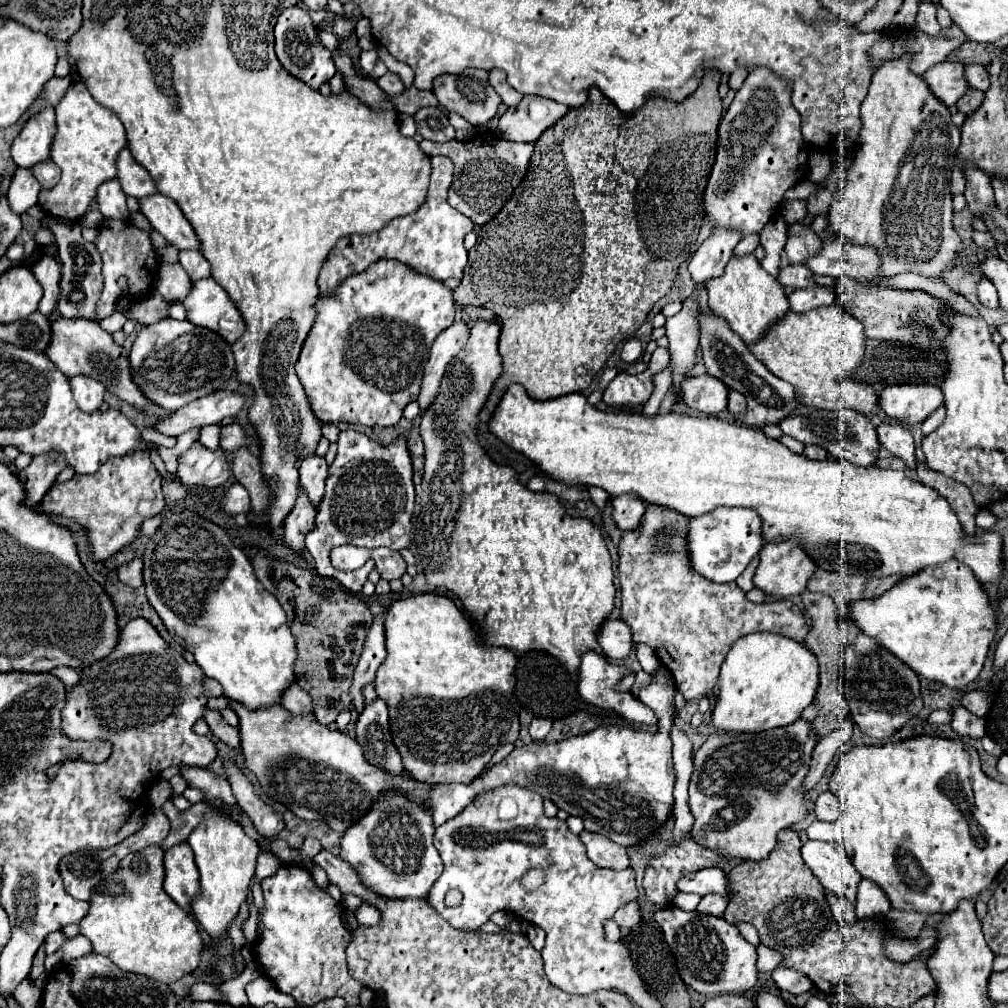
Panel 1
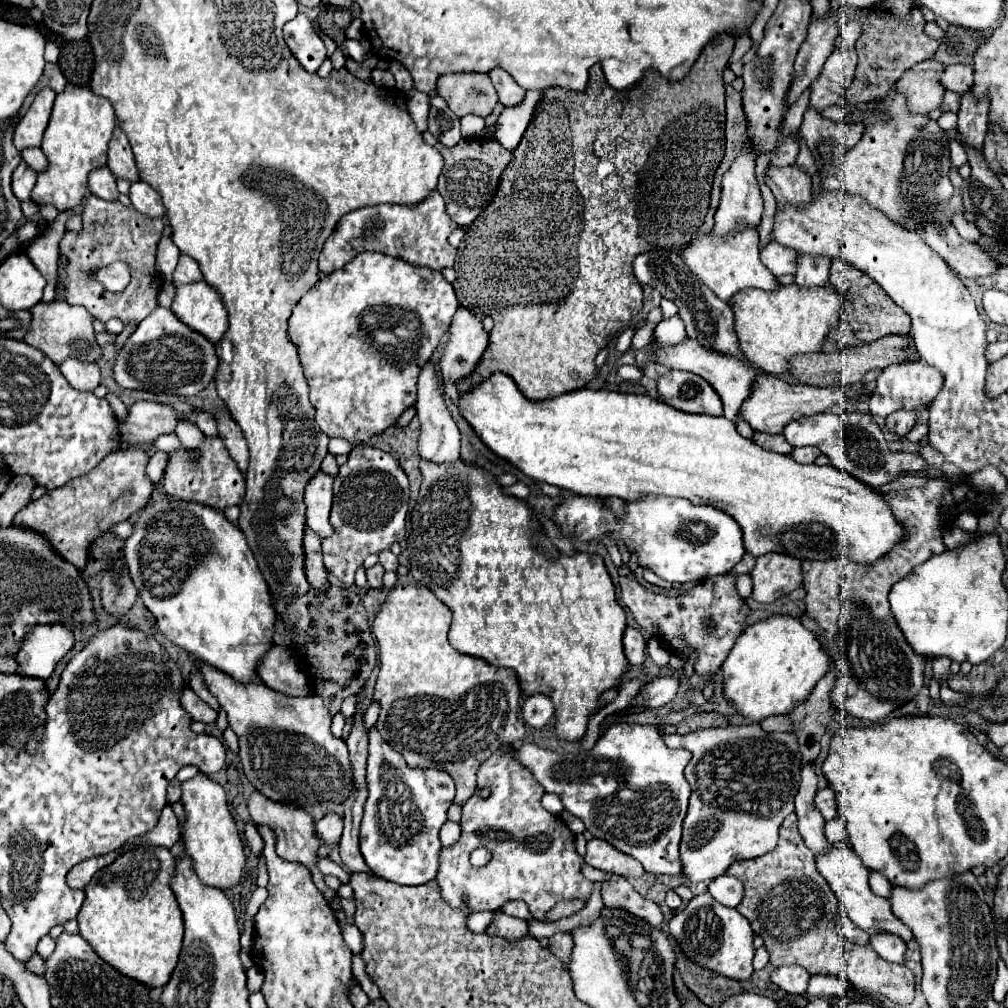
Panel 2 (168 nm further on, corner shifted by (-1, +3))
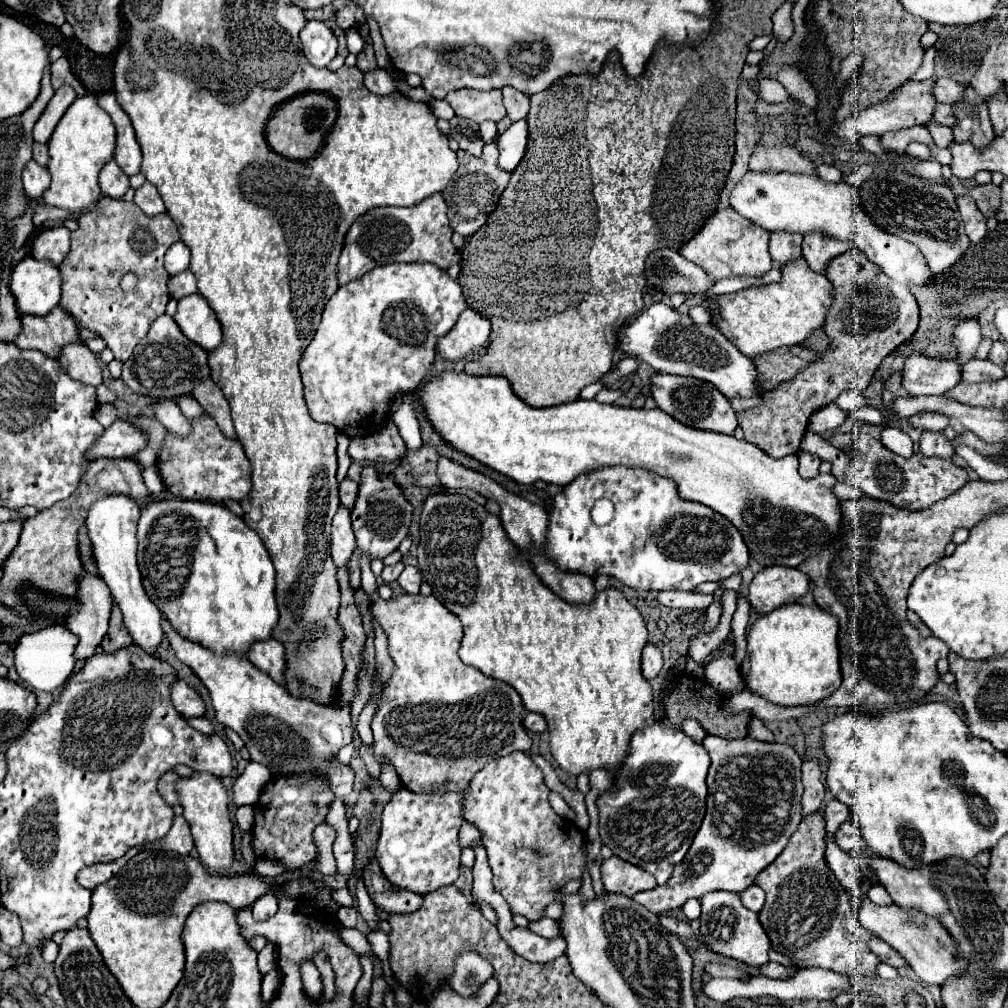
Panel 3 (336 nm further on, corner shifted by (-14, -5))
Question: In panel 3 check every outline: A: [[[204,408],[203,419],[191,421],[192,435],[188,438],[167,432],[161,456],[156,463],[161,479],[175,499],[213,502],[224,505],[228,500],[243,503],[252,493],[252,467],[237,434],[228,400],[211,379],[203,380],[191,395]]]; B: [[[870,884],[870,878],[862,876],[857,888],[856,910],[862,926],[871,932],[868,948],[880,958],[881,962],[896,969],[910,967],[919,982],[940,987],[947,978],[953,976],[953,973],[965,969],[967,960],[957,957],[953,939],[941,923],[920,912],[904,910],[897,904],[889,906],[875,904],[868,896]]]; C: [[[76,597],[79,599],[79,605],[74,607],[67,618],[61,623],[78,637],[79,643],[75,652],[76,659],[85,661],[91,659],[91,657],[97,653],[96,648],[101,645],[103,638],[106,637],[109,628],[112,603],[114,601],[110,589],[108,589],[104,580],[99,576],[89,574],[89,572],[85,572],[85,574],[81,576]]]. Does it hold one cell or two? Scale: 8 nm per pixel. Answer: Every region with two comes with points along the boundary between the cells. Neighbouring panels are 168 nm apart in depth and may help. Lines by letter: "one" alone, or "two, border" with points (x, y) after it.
A: two, border (205, 413), (210, 416), (227, 437), (236, 440)
B: two, border (871, 935), (876, 935), (893, 947), (908, 966)
C: one

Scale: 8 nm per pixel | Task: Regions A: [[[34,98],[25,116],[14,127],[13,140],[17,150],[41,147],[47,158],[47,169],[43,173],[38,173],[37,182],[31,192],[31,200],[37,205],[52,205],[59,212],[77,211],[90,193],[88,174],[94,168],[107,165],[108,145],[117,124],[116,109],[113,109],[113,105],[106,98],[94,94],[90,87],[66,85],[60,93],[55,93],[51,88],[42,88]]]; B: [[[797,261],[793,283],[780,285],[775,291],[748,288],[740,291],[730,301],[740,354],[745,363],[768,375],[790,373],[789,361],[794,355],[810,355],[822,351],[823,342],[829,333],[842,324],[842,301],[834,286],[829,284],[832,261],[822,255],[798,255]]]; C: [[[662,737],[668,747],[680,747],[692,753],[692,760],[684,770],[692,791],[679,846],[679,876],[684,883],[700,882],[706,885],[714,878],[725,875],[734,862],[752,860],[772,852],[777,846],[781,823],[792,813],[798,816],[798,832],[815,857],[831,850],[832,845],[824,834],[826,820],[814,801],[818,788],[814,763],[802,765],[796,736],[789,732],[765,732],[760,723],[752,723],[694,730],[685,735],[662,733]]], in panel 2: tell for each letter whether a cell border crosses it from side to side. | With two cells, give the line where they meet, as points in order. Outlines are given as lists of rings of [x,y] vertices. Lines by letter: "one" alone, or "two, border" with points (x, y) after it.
A: two, border (56, 93), (48, 122), (42, 133), (40, 146)
B: two, border (794, 282), (800, 286), (828, 284)
C: two, border (802, 765), (798, 788), (793, 799), (794, 812)

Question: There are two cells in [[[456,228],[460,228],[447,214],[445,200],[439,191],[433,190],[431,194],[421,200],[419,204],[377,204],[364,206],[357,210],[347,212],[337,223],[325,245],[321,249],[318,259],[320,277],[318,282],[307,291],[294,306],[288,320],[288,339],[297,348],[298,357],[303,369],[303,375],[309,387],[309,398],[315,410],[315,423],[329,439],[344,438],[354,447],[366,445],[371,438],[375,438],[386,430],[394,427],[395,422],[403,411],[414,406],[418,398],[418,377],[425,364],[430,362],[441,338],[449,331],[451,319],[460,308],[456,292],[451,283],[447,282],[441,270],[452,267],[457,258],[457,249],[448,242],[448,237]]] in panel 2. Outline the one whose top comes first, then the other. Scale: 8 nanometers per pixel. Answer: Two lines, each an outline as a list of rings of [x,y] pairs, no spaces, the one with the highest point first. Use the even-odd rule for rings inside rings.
[[[437,189],[433,190],[419,204],[385,203],[364,206],[347,212],[339,220],[334,232],[330,234],[321,249],[318,270],[320,276],[328,276],[333,271],[343,268],[358,254],[373,251],[402,258],[418,267],[441,271],[455,264],[457,249],[448,242],[448,237],[456,228],[460,227],[447,214],[445,200]]]
[[[373,251],[358,254],[343,268],[333,271],[328,276],[320,276],[318,282],[307,291],[294,306],[291,317],[288,320],[288,339],[297,348],[298,357],[303,369],[303,375],[309,387],[309,398],[315,410],[315,423],[329,439],[344,438],[354,447],[366,445],[371,438],[375,438],[386,430],[394,427],[395,422],[403,411],[414,406],[418,398],[418,377],[425,364],[430,362],[441,338],[449,331],[451,319],[457,309],[460,308],[456,292],[451,283],[447,282],[441,271],[435,271],[427,267],[418,267],[402,258],[387,256],[387,254]]]

